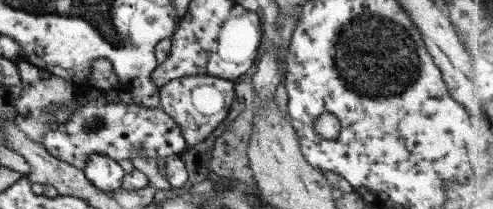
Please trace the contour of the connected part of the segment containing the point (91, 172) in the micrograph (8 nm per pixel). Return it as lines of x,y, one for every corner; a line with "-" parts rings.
91,154
81,169
88,182
104,193
120,189
122,177
125,175
115,160
103,154

